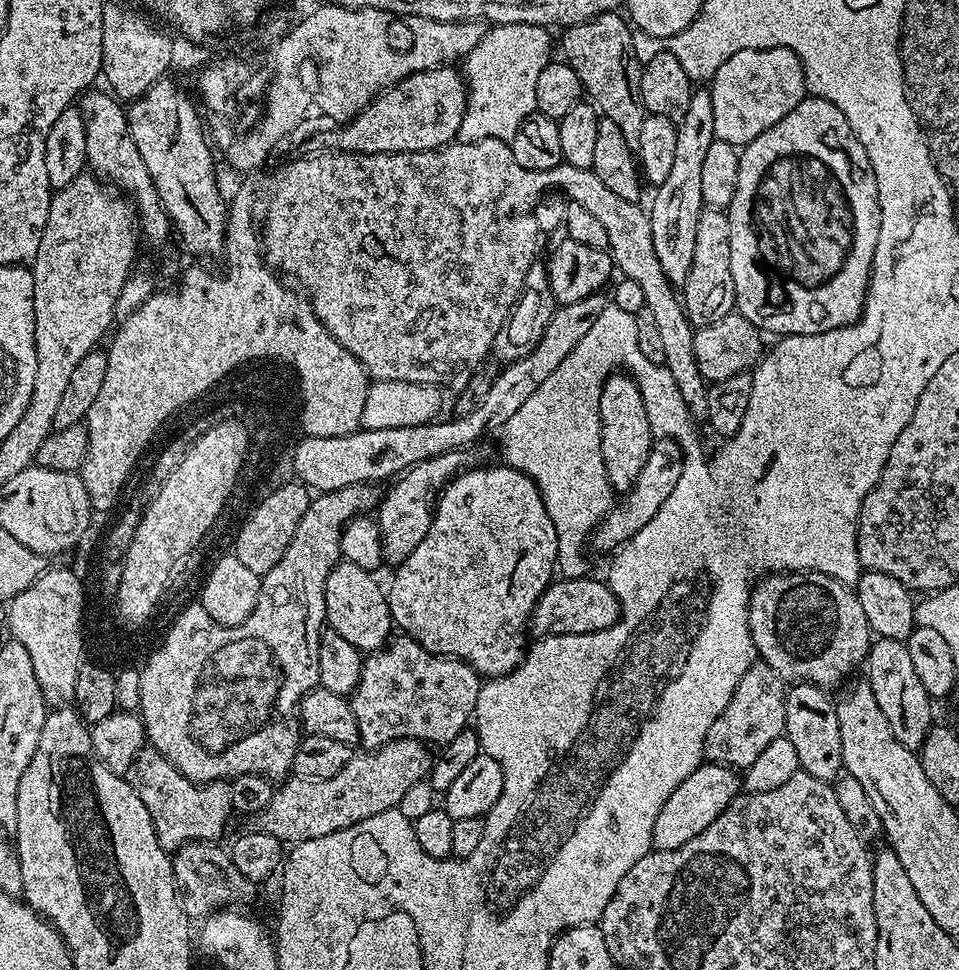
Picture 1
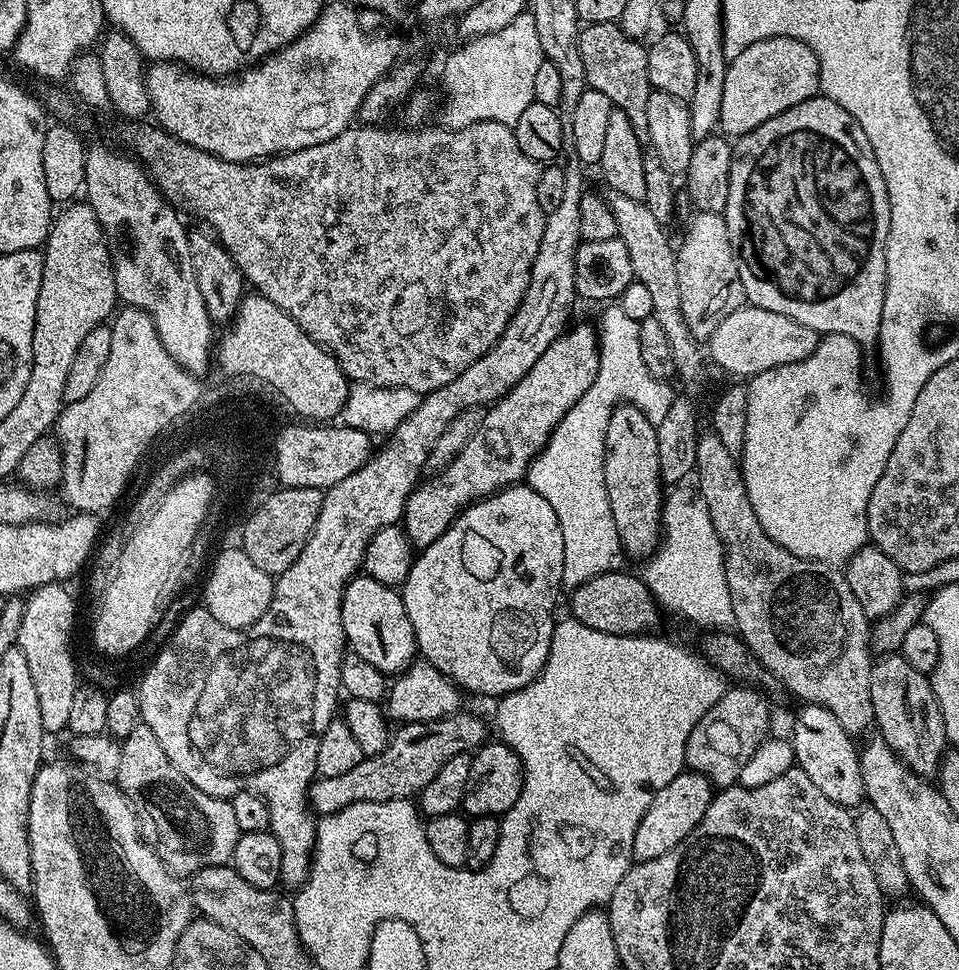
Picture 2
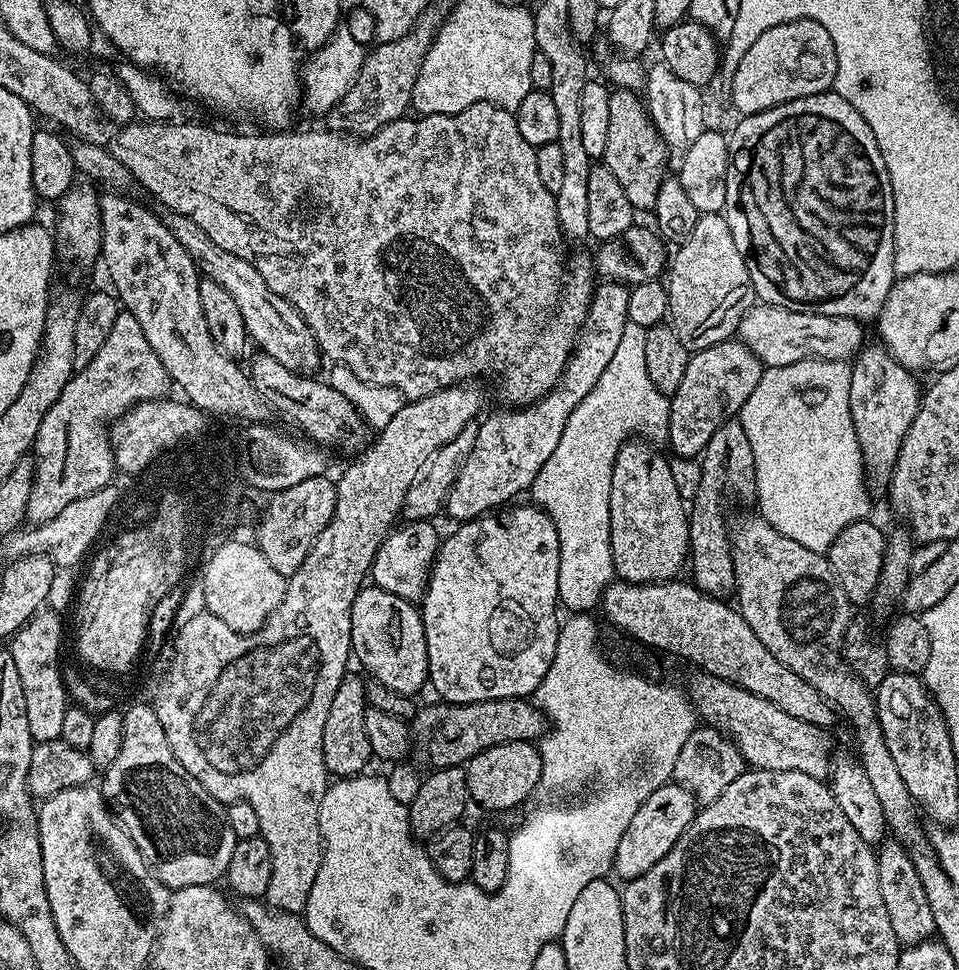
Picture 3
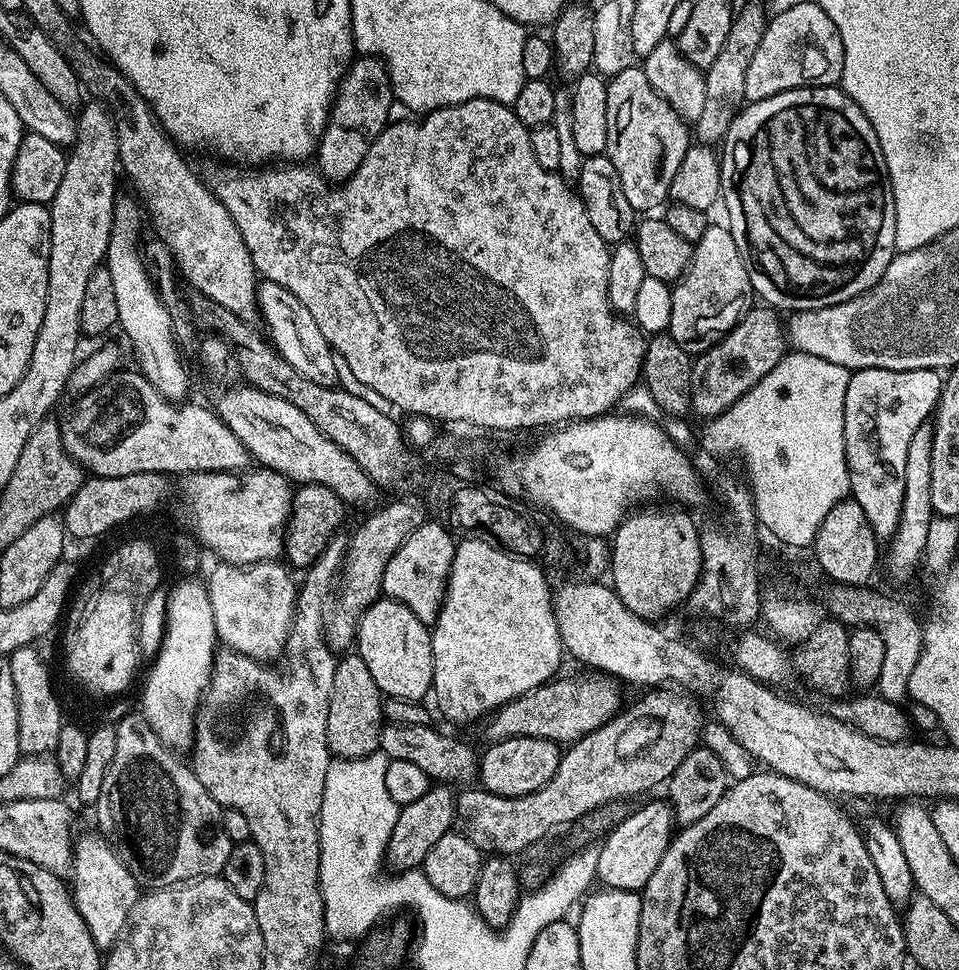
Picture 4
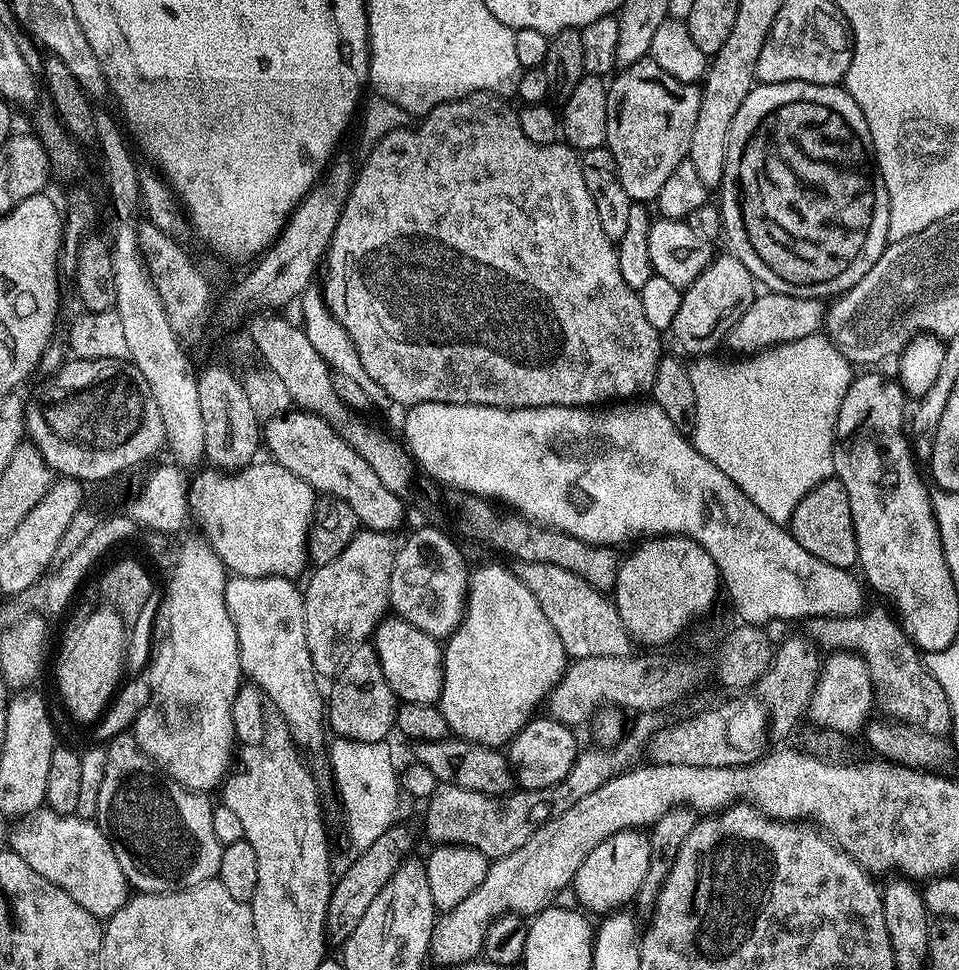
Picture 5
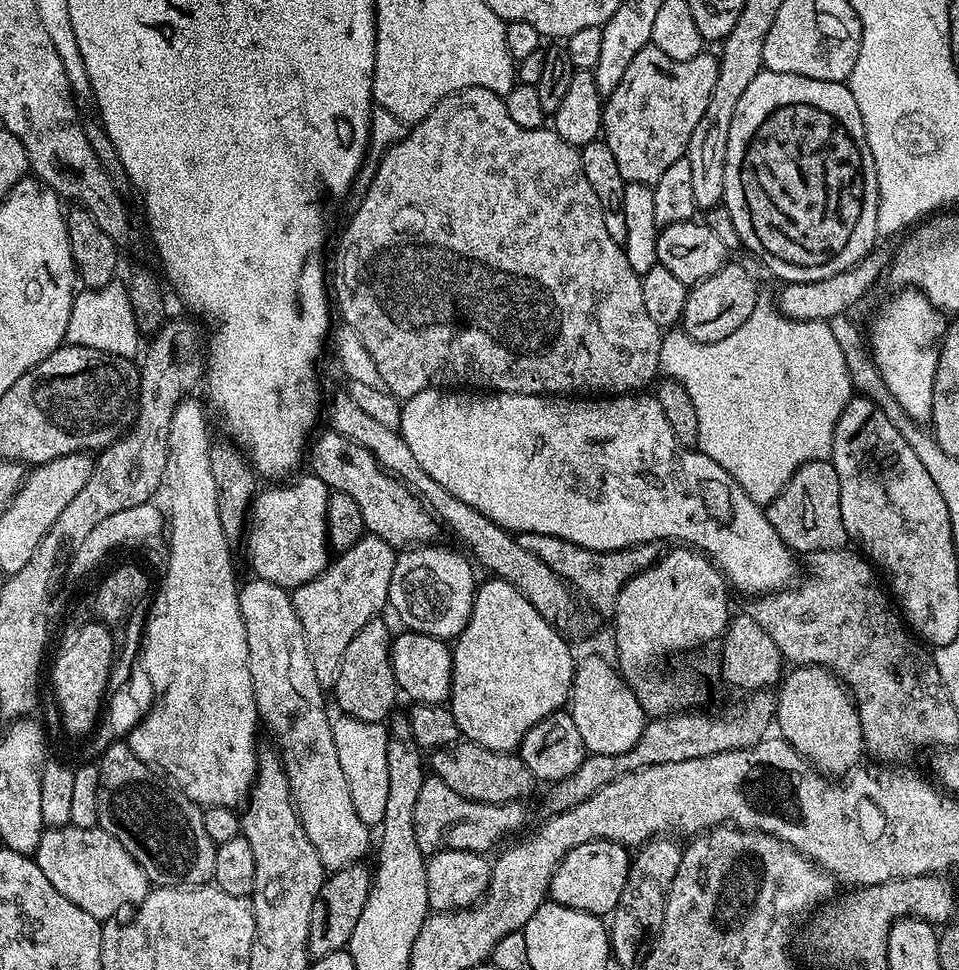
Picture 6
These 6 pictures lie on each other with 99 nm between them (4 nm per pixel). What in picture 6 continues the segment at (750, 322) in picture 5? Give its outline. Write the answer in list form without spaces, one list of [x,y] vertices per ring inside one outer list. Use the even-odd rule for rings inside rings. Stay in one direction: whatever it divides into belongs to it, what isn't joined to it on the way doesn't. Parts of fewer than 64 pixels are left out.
[[[873,250],[859,260],[853,268],[842,270],[842,274],[834,274],[830,278],[822,278],[822,282],[798,282],[797,284],[784,284],[781,292],[776,296],[776,304],[784,316],[792,320],[824,320],[831,322],[838,314],[851,313],[852,307],[859,302],[867,292],[868,287],[879,276],[885,275],[890,264],[889,253]]]

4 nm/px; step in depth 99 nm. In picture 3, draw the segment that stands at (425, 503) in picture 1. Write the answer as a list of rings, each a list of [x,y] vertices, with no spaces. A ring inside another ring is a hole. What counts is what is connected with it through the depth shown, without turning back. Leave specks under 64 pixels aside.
[[[615,280],[597,283],[580,335],[572,347],[572,355],[568,357],[568,365],[556,385],[539,400],[504,410],[508,412],[485,415],[479,421],[474,450],[470,450],[466,462],[462,462],[462,470],[458,470],[458,478],[448,491],[446,512],[456,522],[476,520],[512,502],[507,500],[514,499],[519,492],[527,493],[531,489],[534,478],[538,478],[538,470],[542,470],[550,454],[554,454],[570,414],[574,414],[582,398],[594,390],[598,378],[602,378],[602,370],[610,366],[610,358],[614,358],[618,342],[622,342],[622,334],[629,324],[628,290],[629,285],[617,284]]]

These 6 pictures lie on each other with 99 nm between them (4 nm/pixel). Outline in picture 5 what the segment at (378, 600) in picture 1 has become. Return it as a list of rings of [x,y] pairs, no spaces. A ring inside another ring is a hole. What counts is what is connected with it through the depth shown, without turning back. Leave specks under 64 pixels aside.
[[[392,614],[376,625],[374,647],[382,674],[405,704],[436,704],[444,681],[444,654],[439,639]]]

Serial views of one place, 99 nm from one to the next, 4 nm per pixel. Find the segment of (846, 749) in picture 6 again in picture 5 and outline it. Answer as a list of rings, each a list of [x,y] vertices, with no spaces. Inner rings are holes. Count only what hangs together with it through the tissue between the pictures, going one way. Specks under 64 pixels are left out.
[[[833,651],[823,657],[816,683],[812,686],[806,705],[806,716],[809,716],[820,730],[839,734],[845,738],[859,733],[870,719],[874,708],[872,679],[864,657],[859,652]]]

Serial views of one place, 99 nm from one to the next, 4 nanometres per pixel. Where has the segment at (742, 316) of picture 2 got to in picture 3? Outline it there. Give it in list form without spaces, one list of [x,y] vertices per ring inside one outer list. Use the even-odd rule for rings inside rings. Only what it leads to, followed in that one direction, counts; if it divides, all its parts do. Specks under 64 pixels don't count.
[[[760,302],[749,308],[748,313],[741,318],[738,338],[760,359],[765,368],[777,368],[803,360],[848,360],[855,357],[866,344],[864,328],[865,325],[861,321],[852,320],[848,316],[827,316],[818,314],[815,310],[799,312],[793,308]]]

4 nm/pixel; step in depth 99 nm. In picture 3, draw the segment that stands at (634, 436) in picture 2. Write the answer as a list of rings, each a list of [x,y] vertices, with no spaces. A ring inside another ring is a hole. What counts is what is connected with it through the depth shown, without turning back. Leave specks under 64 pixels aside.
[[[629,438],[615,449],[608,489],[610,490],[610,550],[614,558],[614,570],[621,580],[632,584],[655,584],[679,577],[680,567],[685,567],[689,559],[688,522],[690,519],[686,500],[680,497],[680,488],[676,485],[676,476],[668,465],[668,460],[652,448],[643,438]]]

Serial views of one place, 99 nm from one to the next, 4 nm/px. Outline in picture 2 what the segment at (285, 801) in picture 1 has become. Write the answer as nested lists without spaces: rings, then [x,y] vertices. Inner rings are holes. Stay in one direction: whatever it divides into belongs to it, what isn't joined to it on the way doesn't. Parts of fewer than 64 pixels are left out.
[[[461,710],[430,722],[400,724],[391,733],[388,745],[378,754],[365,756],[354,770],[338,778],[319,777],[308,787],[308,802],[313,813],[329,816],[356,800],[403,800],[415,797],[450,762],[450,758],[471,753],[485,743],[484,724],[472,712]]]

